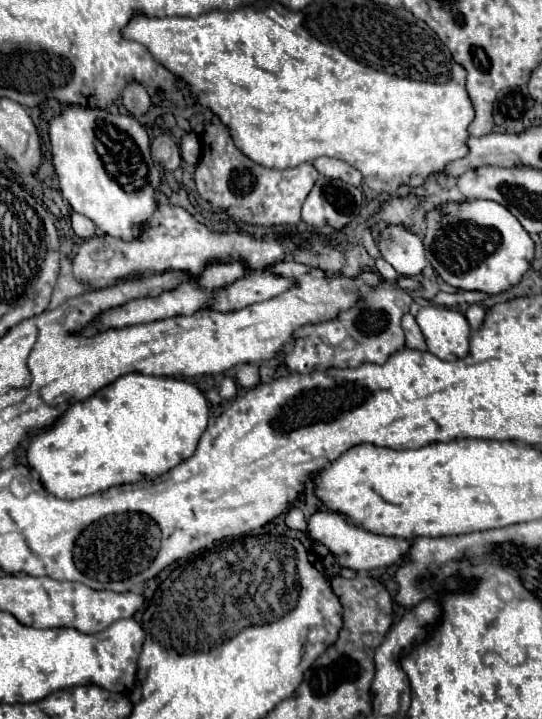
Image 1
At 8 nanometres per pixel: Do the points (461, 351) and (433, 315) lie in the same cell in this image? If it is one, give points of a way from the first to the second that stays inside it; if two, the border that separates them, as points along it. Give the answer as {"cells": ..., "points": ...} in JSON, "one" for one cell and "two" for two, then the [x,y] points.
{"cells":"one","points":[[464,343],[449,329]]}

